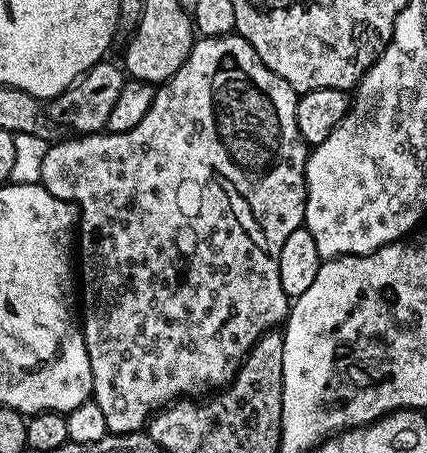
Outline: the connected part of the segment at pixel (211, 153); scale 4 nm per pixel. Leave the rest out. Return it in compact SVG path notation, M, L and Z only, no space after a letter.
M242 35L201 37L194 42L187 61L183 61L178 71L157 87L147 117L143 117L135 129L127 129L127 133L110 131L69 137L73 139L46 146L40 184L55 197L68 199L79 212L79 307L83 312L87 357L91 361L91 399L99 405L107 420L108 434L122 435L142 430L153 412L161 410L163 405L182 397L201 397L225 387L241 368L249 350L288 319L291 300L287 293L281 292L279 253L283 241L287 241L287 237L291 237L291 233L295 233L305 221L305 163L310 152L299 133L298 98L298 92L293 91L287 81L263 65L255 49L251 49Z

